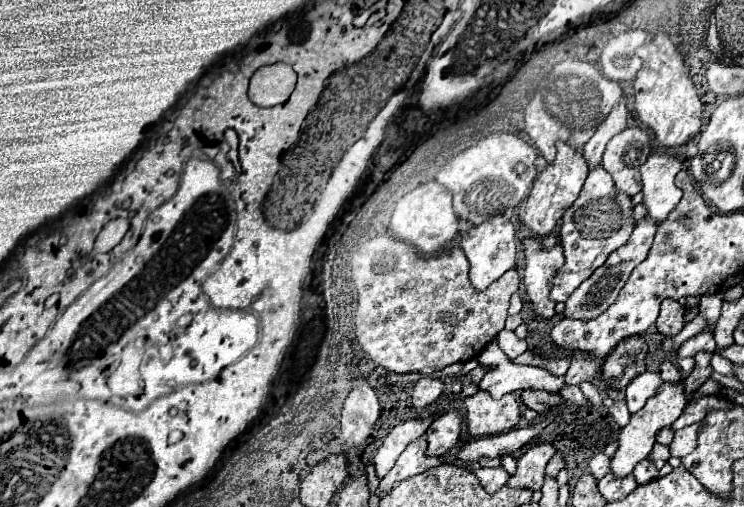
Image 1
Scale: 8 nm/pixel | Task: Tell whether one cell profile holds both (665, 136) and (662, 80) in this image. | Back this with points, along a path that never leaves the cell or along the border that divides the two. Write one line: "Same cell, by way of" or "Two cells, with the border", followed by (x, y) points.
Same cell, by way of (662, 122)

